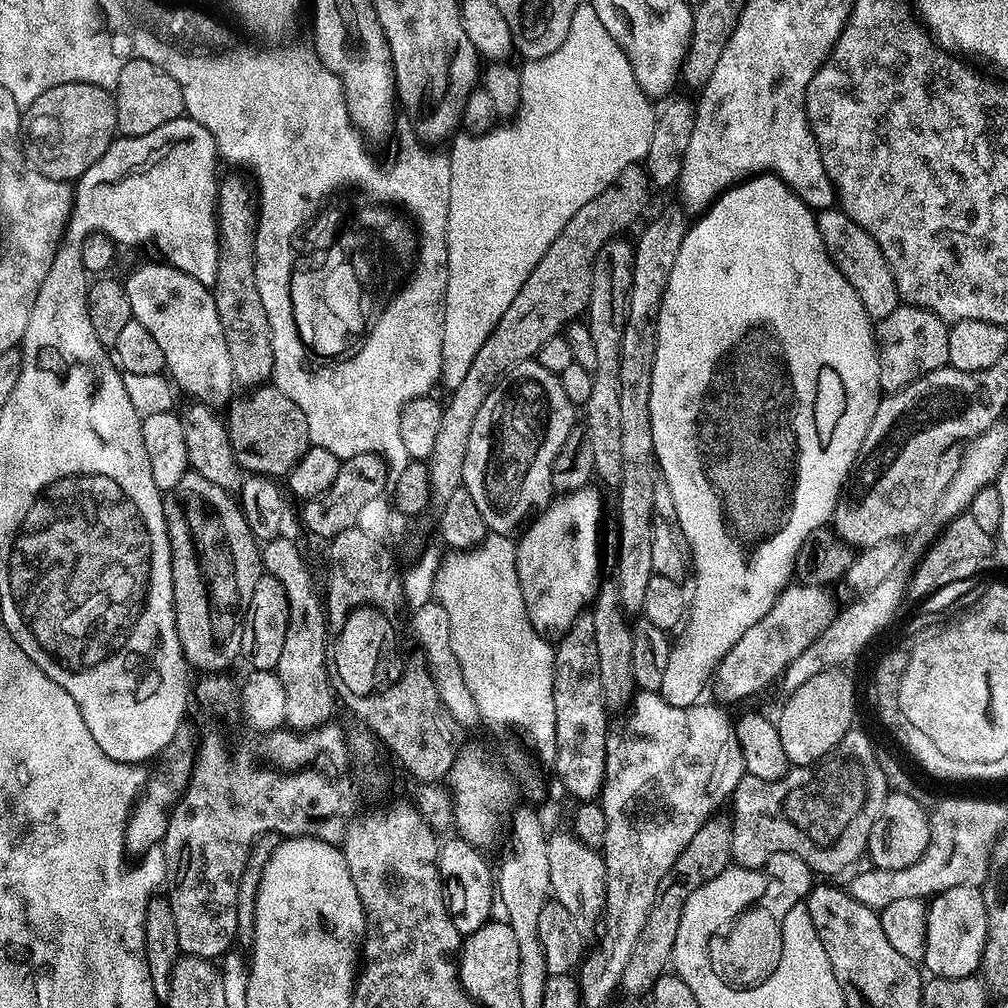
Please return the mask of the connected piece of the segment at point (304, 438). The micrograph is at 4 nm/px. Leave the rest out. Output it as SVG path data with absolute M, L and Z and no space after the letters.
M262 386L252 393L240 395L226 408L226 427L236 461L248 474L287 477L312 444L306 414L302 414L302 410L275 386Z

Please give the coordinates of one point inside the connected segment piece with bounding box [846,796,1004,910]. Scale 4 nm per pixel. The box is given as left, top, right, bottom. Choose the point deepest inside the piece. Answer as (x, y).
(963, 830)

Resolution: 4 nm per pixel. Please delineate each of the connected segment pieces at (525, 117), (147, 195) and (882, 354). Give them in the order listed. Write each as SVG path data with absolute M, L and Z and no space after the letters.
M581 2L574 10L574 18L570 22L570 28L562 44L546 58L527 61L520 68L520 93L522 94L520 110L512 122L516 124L510 125L509 128L497 126L491 132L481 136L460 134L451 141L451 144L453 143L452 152L450 151L448 156L450 162L448 277L446 278L446 294L442 305L444 321L442 322L442 360L439 378L439 383L445 384L445 389L448 390L457 388L462 382L462 378L466 378L466 370L470 370L470 362L474 362L474 354L478 354L478 350L482 350L482 342L486 342L486 338L490 338L490 334L494 330L494 326L498 326L502 314L506 314L510 302L514 302L518 290L522 290L522 282L526 282L530 270L534 270L534 266L538 266L542 254L546 254L546 250L550 250L550 242L554 242L554 238L558 238L558 234L562 234L562 226L566 226L566 222L570 222L570 218L574 218L574 210L579 210L581 206L586 206L586 202L590 202L590 198L602 194L602 190L606 190L606 186L610 186L610 182L614 182L614 178L622 170L641 161L648 153L650 138L654 134L656 108L648 101L649 93L642 91L638 86L626 54L617 46L610 33L604 29L598 14L594 14L594 6L590 6L586 2Z
M164 152L164 160L156 160L156 164L148 164L148 168L140 168L140 164L136 164L136 168L124 168L124 172L120 172L120 184L116 184L116 188L108 188L104 180L100 180L100 184L82 184L79 180L75 181L72 217L68 220L63 243L80 245L91 232L106 234L120 246L152 235L167 263L190 274L190 278L198 278L198 282L212 286L216 283L218 260L217 211L218 168L204 168L204 164L196 168L188 152Z
M904 304L896 308L894 314L890 314L886 319L879 321L875 325L874 335L876 337L876 350L880 358L878 378L881 389L885 393L897 392L899 388L905 388L910 382L926 375L930 370L945 367L948 364L948 355L950 354L948 329L949 325L942 318L938 318L938 314L925 308L915 308L912 304Z

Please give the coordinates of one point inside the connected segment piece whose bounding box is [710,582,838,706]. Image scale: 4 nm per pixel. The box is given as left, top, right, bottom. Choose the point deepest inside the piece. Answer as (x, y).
(802, 611)

